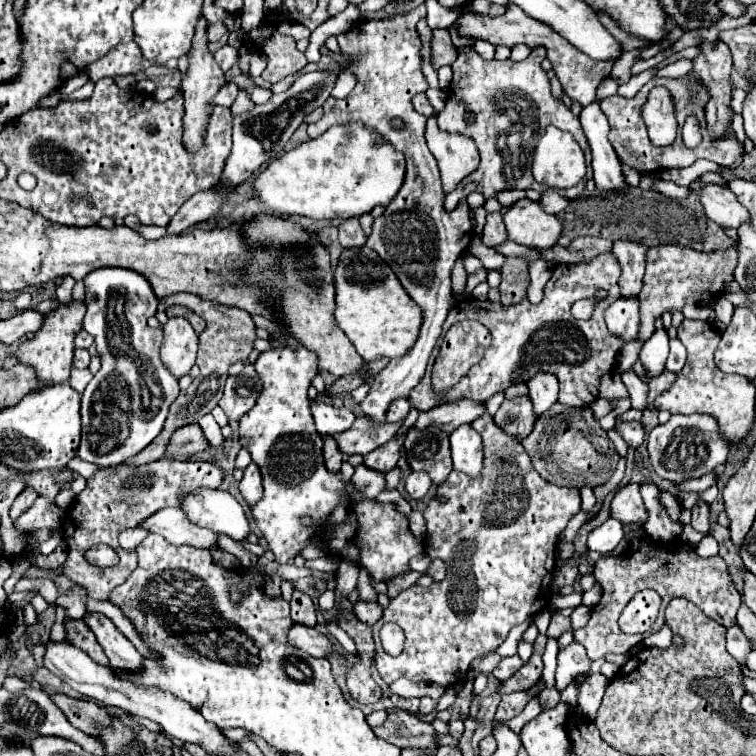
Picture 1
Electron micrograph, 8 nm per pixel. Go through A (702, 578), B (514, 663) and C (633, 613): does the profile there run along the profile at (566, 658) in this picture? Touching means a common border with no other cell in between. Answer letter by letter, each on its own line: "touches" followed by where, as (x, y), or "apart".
A: touches (583, 649)
B: apart
C: apart

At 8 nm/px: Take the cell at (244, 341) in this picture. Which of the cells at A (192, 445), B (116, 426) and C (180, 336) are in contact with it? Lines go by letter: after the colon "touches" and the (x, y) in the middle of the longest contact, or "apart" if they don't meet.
A: touches (175, 431)
B: touches (161, 429)
C: touches (196, 349)

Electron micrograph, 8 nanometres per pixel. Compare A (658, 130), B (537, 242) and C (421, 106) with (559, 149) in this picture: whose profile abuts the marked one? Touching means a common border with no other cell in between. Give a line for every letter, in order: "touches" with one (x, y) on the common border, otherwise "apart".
A: apart
B: apart
C: apart

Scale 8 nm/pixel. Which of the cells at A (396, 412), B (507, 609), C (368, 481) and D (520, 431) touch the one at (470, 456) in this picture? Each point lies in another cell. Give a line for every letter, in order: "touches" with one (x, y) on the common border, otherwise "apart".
A: apart
B: touches (482, 455)
C: apart
D: apart

